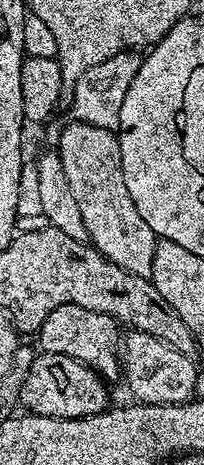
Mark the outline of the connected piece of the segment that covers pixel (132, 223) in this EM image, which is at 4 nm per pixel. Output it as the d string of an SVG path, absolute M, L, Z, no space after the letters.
M103 143L103 149L99 149L99 155L107 153L107 159L93 157L93 161L91 161L91 155L89 155L89 157L85 157L87 169L81 169L79 161L67 163L65 167L69 167L69 183L73 183L69 187L73 190L73 200L77 203L77 211L81 211L81 223L85 225L90 244L99 250L99 254L108 257L117 267L121 267L137 277L150 278L157 238L155 232L137 215L137 207L133 207L133 199L129 199L129 191L125 187L125 183L115 181L113 167L115 167L115 152L117 150L119 150L119 143Z

